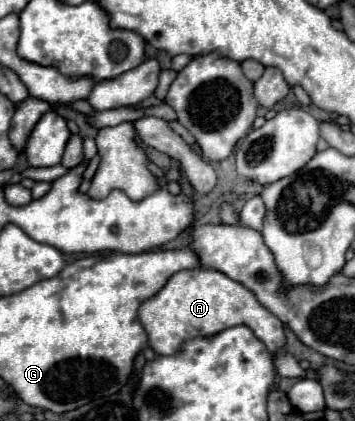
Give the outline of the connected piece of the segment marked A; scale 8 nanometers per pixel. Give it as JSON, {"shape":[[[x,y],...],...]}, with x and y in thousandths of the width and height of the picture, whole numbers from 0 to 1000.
{"shape":[[[549,637],[487,651],[431,708],[397,722],[392,765],[408,774],[420,822],[454,846],[487,846],[515,831],[521,812],[566,798],[600,798],[656,774],[701,774],[713,793],[752,822],[763,846],[803,827],[803,789],[792,760],[746,736],[746,727],[724,717],[701,684],[679,679],[617,641]]]}

